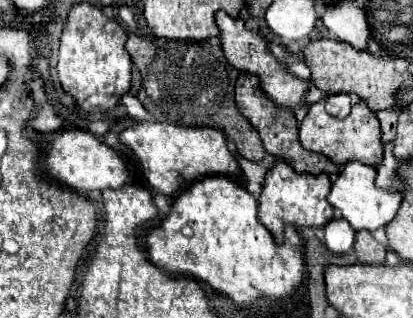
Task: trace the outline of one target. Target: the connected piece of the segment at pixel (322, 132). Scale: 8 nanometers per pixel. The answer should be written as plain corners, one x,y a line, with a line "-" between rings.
316,102
300,124
300,144
306,150
328,156
336,166
344,166
350,160
358,160
358,162
364,162
374,168
382,162
382,146
384,146
380,122
374,116
374,112
368,110
368,106
364,102
352,104
350,114
342,120
330,116
324,110
324,102

